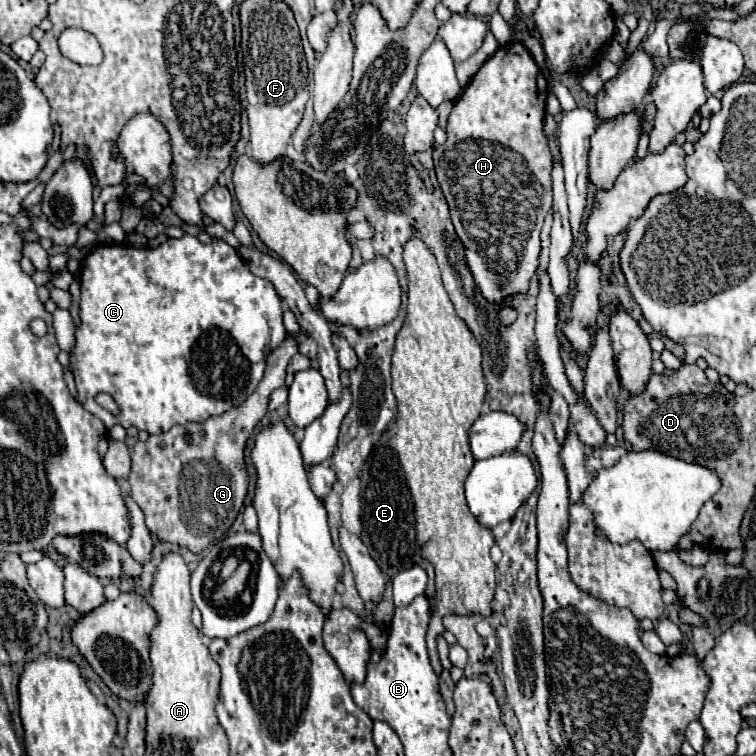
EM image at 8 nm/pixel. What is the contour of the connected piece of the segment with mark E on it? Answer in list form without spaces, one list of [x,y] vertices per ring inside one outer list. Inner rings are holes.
[[[411,238],[403,244],[403,262],[407,268],[407,316],[397,332],[391,358],[393,394],[397,400],[395,436],[391,438],[389,448],[377,450],[377,454],[373,454],[373,458],[369,458],[361,468],[361,540],[383,574],[393,576],[399,570],[417,564],[421,558],[427,558],[433,564],[437,606],[427,631],[427,648],[431,666],[439,676],[443,668],[436,638],[445,632],[442,629],[443,614],[479,612],[489,616],[491,600],[495,596],[495,564],[489,556],[495,540],[491,530],[483,528],[475,516],[471,516],[463,492],[463,482],[475,462],[467,444],[467,432],[481,414],[487,388],[481,370],[479,342],[467,324],[459,320],[443,288],[435,256],[419,238]]]

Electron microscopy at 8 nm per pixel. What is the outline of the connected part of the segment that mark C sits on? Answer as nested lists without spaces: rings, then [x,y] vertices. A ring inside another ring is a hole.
[[[183,234],[181,238],[169,238],[157,248],[101,244],[85,256],[81,274],[81,326],[77,328],[71,368],[79,402],[93,416],[99,416],[107,428],[113,424],[129,428],[131,424],[149,434],[159,434],[161,430],[167,432],[173,424],[203,422],[209,416],[219,416],[239,406],[263,378],[267,342],[269,348],[277,348],[287,334],[281,298],[269,286],[269,280],[255,276],[239,260],[235,248],[221,238],[203,244],[195,236]],[[97,392],[113,396],[119,414],[111,414],[95,404]]]

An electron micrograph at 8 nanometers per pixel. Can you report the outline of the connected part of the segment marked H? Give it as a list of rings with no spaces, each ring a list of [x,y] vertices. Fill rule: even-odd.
[[[513,40],[501,46],[471,82],[463,88],[461,96],[447,122],[447,140],[433,148],[433,162],[439,186],[447,200],[451,220],[459,240],[465,246],[465,260],[473,274],[475,286],[481,296],[497,306],[501,324],[513,324],[517,310],[505,304],[507,298],[527,294],[529,282],[537,272],[539,258],[539,232],[547,212],[551,210],[551,152],[547,140],[543,140],[543,116],[545,116],[547,80],[525,44]]]

